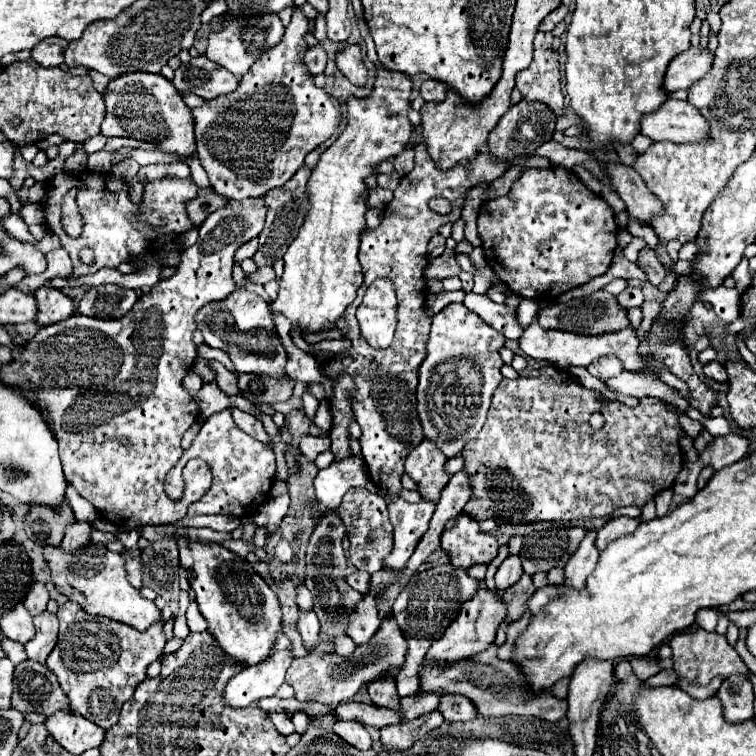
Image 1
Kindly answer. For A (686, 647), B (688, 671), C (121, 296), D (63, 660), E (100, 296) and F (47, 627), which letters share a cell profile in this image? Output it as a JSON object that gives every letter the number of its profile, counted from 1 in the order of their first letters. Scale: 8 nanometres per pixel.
{"A":1,"B":1,"C":2,"D":3,"E":2,"F":4}

